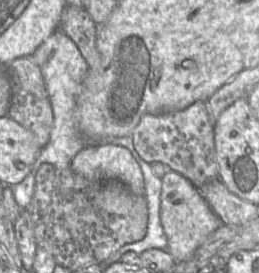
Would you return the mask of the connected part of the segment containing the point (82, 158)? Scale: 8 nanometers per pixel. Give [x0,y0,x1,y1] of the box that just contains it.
[70,144,145,196]

